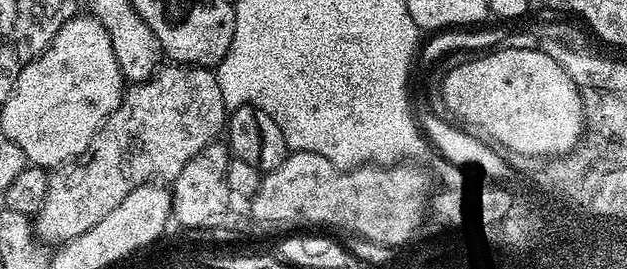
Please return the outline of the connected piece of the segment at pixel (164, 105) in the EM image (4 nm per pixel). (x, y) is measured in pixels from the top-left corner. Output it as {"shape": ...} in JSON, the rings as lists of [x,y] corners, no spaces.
{"shape":[[[176,62],[170,63],[168,66],[158,68],[157,72],[149,80],[145,80],[141,84],[132,85],[132,87],[122,95],[121,105],[105,119],[105,125],[95,134],[95,138],[89,144],[89,151],[86,152],[84,156],[56,169],[56,171],[50,175],[47,198],[43,202],[43,206],[40,210],[35,213],[35,219],[31,224],[38,241],[46,240],[47,243],[53,244],[52,246],[60,246],[67,240],[74,240],[76,236],[81,236],[87,230],[91,230],[91,226],[95,226],[95,222],[99,222],[104,216],[111,214],[111,212],[127,198],[127,194],[131,194],[139,186],[154,182],[173,182],[178,174],[180,174],[180,171],[183,170],[193,158],[199,155],[207,145],[214,143],[215,138],[220,137],[217,136],[220,132],[222,135],[223,129],[227,124],[227,109],[223,102],[223,94],[219,90],[216,71],[207,68],[198,68],[196,66],[186,66]]]}

